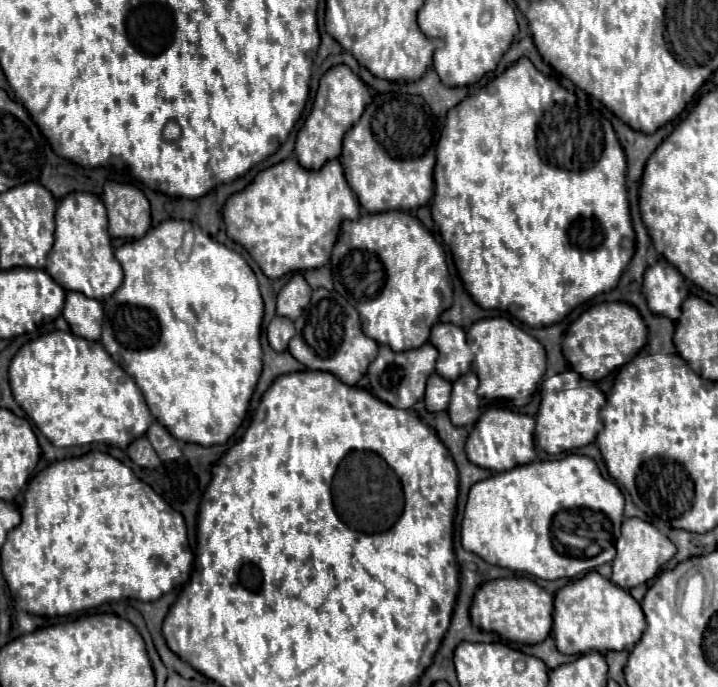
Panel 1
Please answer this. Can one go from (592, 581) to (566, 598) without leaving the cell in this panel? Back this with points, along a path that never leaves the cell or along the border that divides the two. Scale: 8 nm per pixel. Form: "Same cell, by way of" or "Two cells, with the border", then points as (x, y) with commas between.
Same cell, by way of (579, 587)

